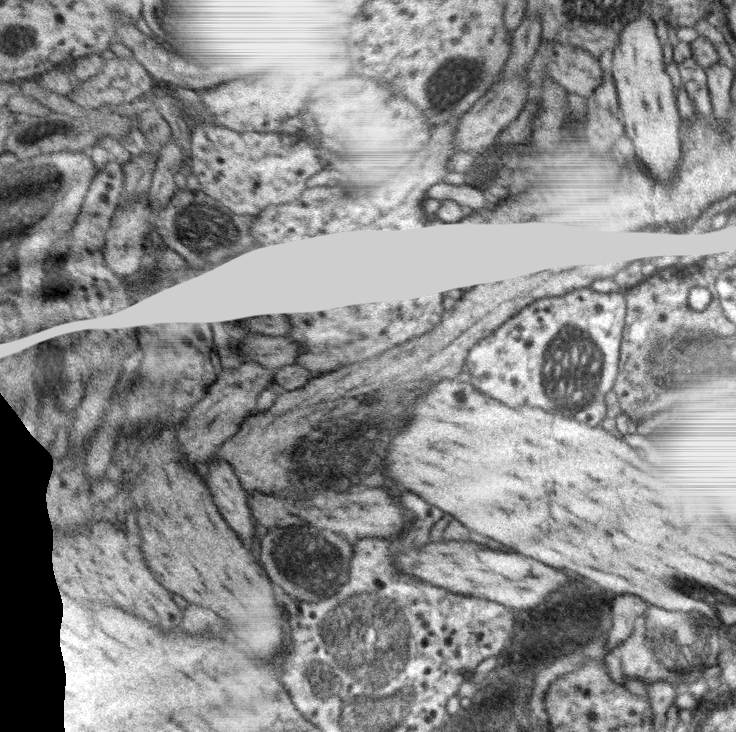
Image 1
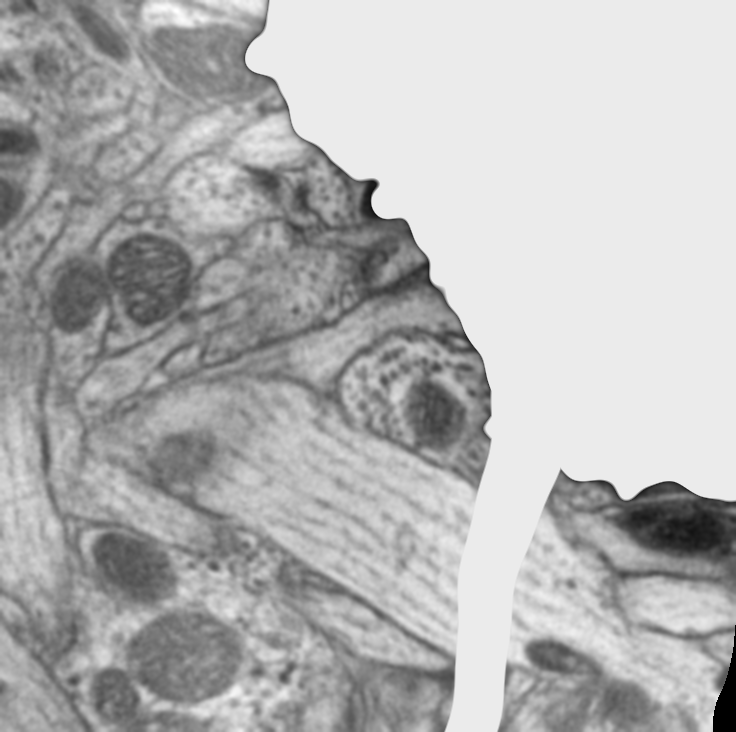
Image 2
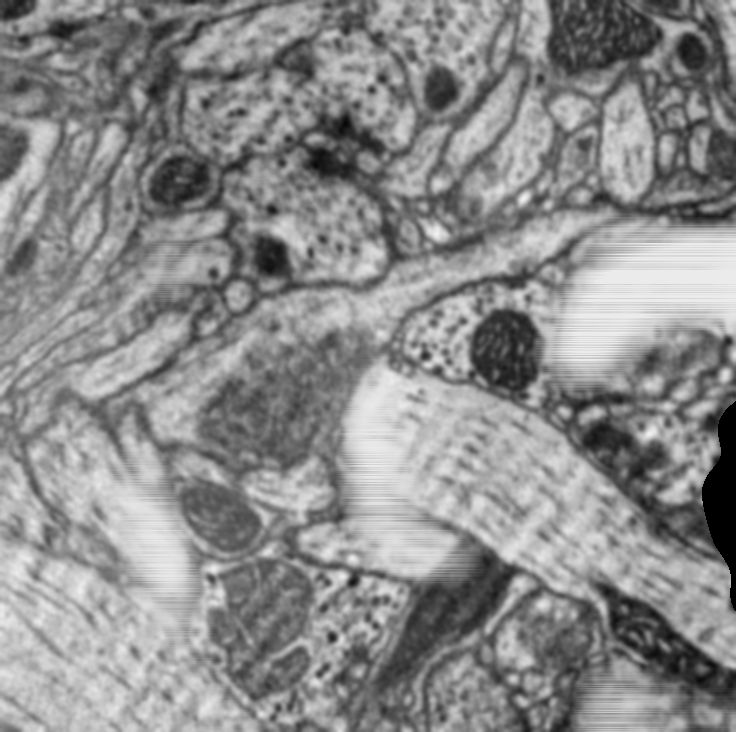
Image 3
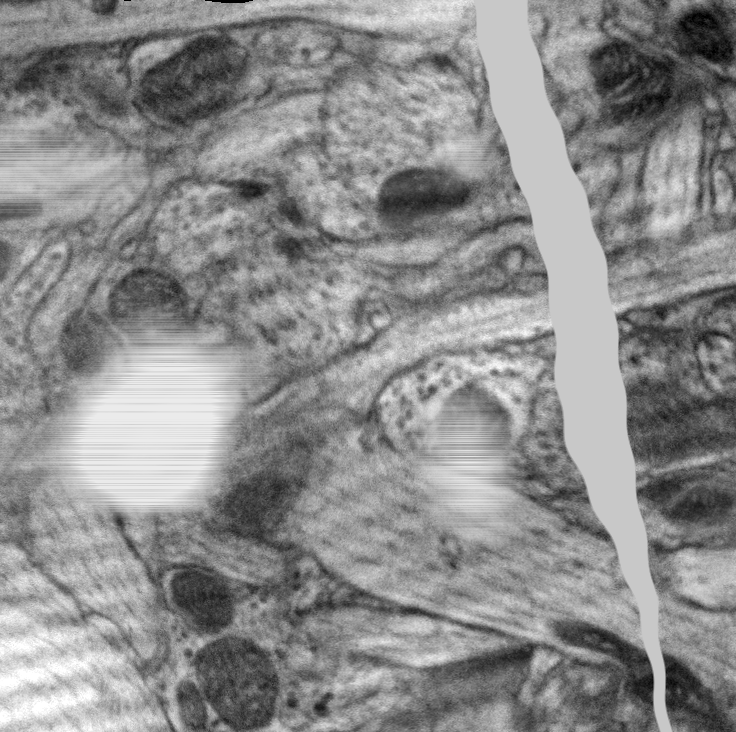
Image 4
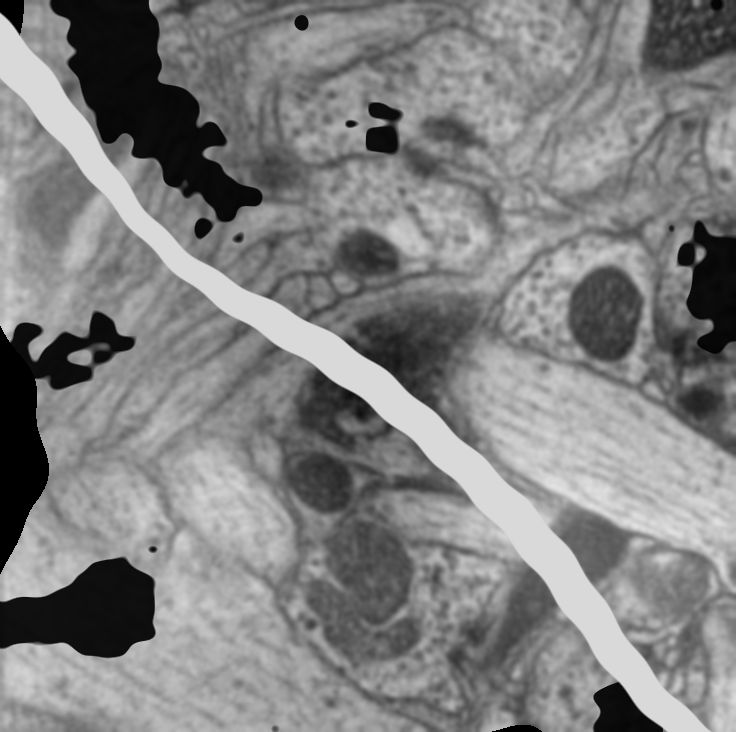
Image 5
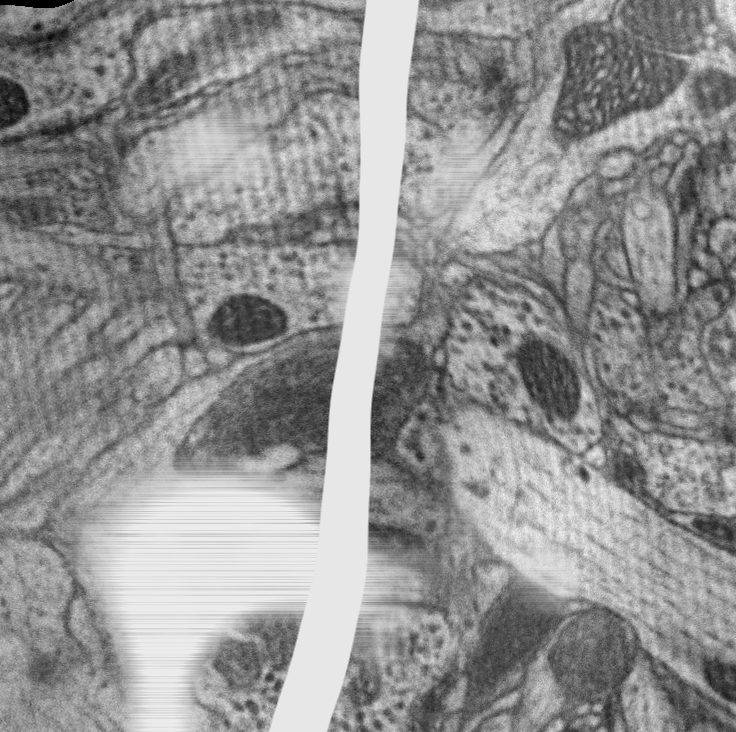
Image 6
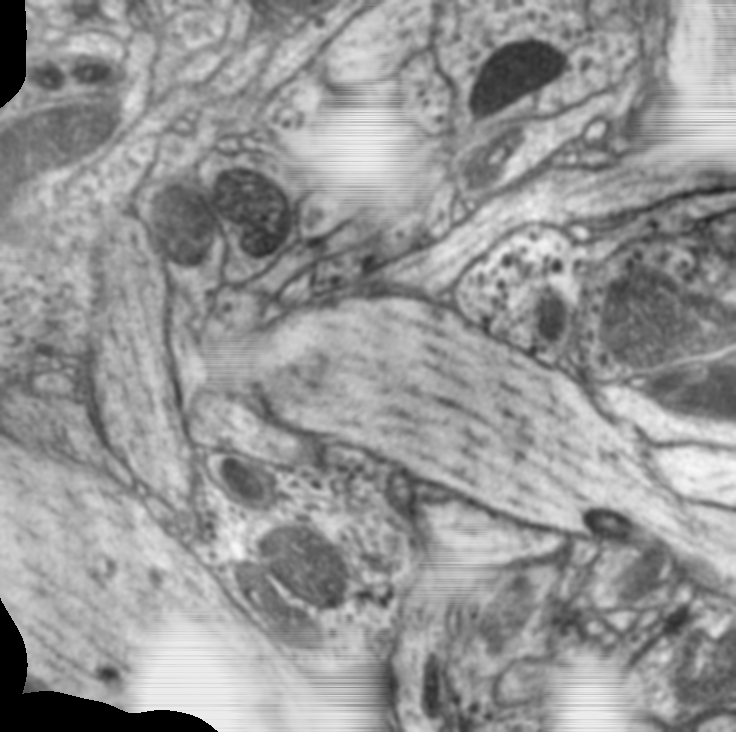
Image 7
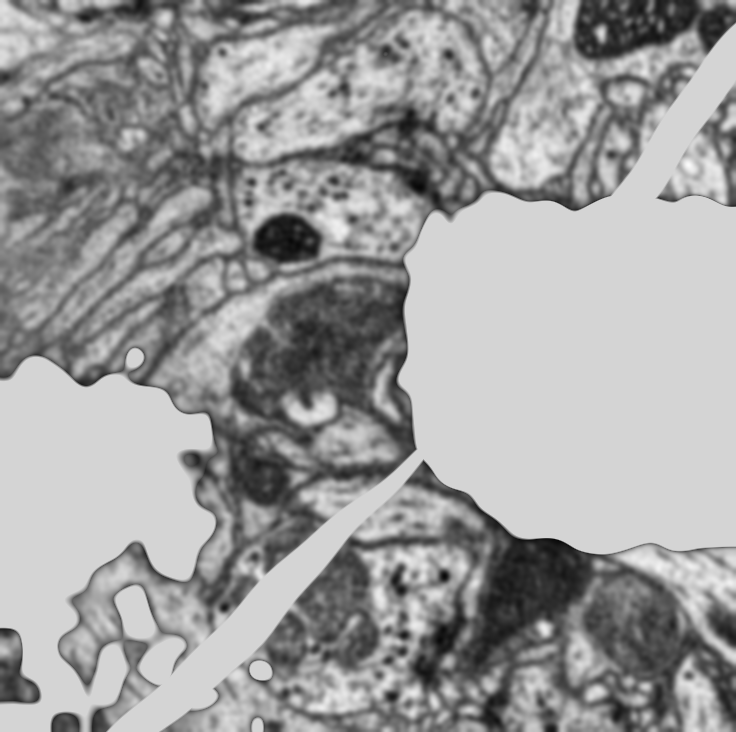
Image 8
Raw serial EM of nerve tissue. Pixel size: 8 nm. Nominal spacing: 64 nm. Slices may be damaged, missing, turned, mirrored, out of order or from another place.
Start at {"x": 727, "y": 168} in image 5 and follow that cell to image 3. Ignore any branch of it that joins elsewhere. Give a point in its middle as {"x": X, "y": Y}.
{"x": 628, "y": 152}

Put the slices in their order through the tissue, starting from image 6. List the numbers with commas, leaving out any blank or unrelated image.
6, 8, 5, 3, 1, 4, 2, 7

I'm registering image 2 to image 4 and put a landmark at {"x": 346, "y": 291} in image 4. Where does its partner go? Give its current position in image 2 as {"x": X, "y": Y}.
{"x": 327, "y": 273}

